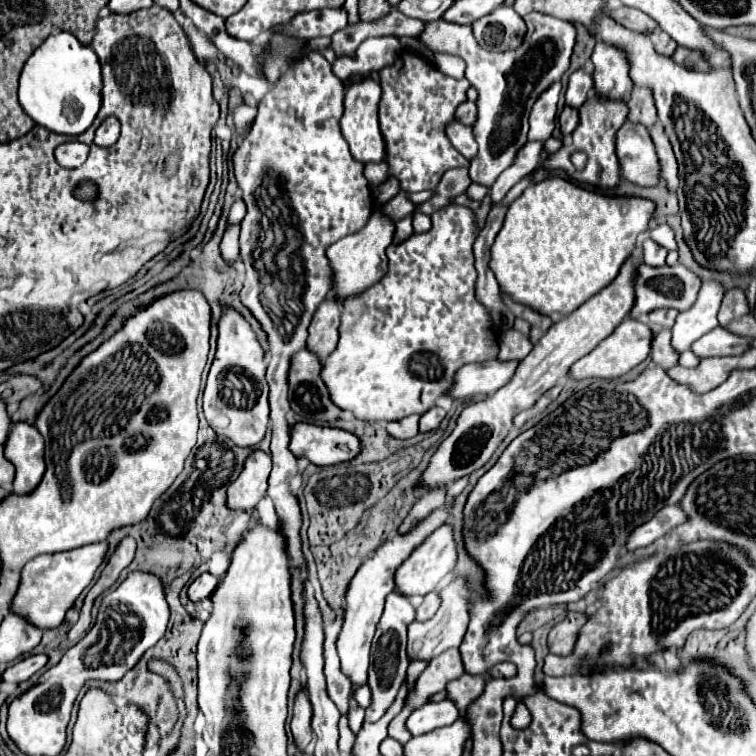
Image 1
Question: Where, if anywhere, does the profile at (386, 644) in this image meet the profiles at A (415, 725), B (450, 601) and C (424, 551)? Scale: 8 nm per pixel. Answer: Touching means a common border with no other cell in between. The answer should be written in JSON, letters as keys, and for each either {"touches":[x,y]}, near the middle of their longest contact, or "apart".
{"A":"apart","B":{"touches":[406,639]},"C":{"touches":[406,596]}}

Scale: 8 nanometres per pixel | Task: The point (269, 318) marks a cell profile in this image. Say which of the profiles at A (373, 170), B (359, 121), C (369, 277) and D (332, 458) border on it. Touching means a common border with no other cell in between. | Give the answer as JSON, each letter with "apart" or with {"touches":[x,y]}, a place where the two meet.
{"A":{"touches":[365,177]},"B":{"touches":[343,135]},"C":{"touches":[338,240]},"D":{"touches":[289,444]}}

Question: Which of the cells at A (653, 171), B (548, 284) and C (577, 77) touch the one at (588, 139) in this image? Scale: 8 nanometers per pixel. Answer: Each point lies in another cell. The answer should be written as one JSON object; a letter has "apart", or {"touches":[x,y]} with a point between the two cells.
{"A":{"touches":[615,149]},"B":{"touches":[586,186]},"C":{"touches":[586,100]}}

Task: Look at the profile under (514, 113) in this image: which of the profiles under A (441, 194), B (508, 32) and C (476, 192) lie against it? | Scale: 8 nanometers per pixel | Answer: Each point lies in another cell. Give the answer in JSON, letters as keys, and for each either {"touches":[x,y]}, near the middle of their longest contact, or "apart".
{"A":{"touches":[469,175]},"B":{"touches":[523,39]},"C":{"touches":[481,184]}}

